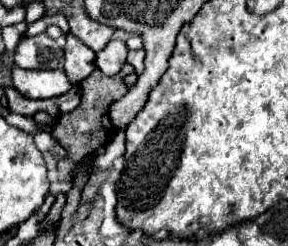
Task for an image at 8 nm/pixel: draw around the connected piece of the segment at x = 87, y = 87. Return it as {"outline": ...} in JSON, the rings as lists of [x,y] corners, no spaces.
{"outline":[[[123,68],[119,74],[115,74],[113,78],[105,76],[101,70],[95,70],[89,78],[85,78],[81,82],[81,90],[83,90],[83,96],[81,96],[81,104],[73,110],[73,112],[67,112],[67,114],[61,114],[53,126],[53,138],[65,148],[67,152],[67,158],[63,164],[59,166],[69,166],[69,168],[75,168],[77,162],[87,154],[91,152],[91,148],[99,148],[99,146],[105,146],[105,142],[111,138],[113,134],[113,124],[109,120],[109,106],[113,100],[121,98],[125,92],[127,92],[127,86],[123,82],[125,74],[131,74],[133,68]]]}

